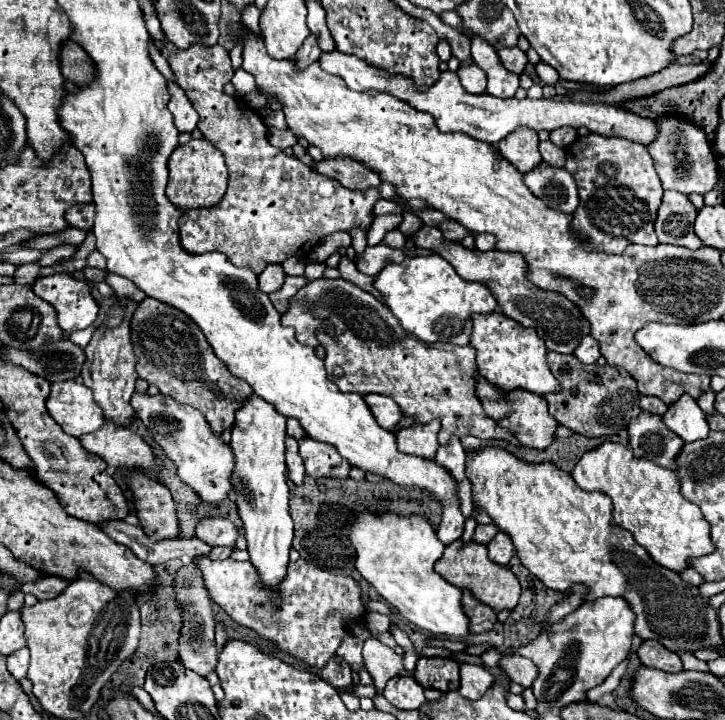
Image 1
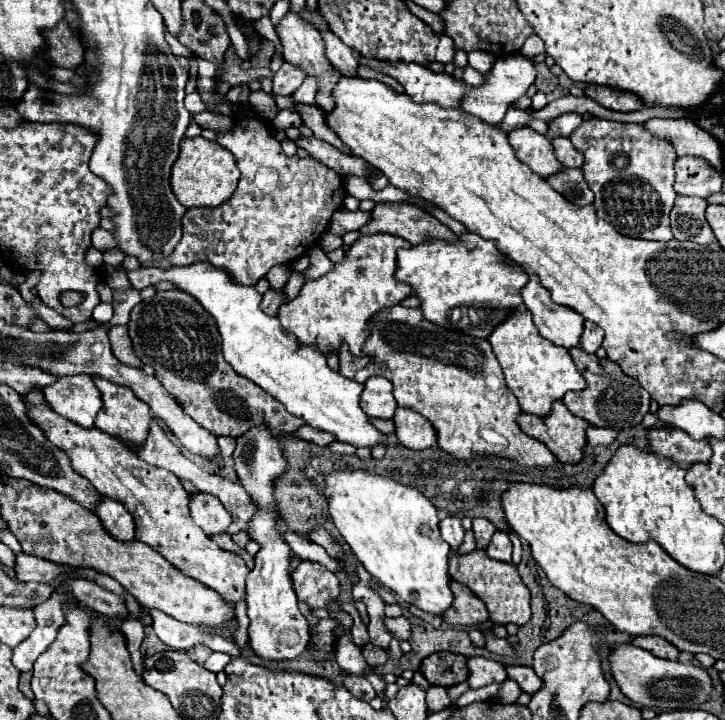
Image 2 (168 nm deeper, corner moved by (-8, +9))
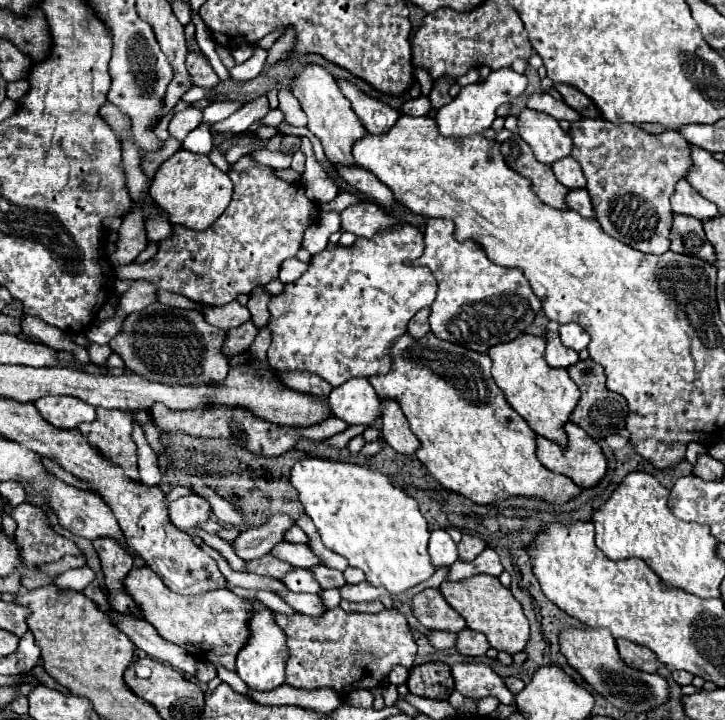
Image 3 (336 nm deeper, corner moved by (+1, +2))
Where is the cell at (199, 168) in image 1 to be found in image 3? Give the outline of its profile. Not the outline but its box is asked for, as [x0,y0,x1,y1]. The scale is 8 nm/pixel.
[150,149,232,231]

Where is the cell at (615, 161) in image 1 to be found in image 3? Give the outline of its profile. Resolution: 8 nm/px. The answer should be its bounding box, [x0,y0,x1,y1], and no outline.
[568,117,690,253]

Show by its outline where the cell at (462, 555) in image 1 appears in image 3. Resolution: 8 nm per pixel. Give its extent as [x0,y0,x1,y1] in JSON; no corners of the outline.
[440,575,528,653]

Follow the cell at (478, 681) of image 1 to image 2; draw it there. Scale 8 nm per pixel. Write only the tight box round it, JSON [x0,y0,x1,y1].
[467,658,507,688]

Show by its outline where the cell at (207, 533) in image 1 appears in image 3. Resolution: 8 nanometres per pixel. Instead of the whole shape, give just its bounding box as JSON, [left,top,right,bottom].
[170,493,210,529]

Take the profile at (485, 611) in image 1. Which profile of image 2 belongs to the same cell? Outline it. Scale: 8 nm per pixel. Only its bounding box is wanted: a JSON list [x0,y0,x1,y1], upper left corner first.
[441,580,489,626]

